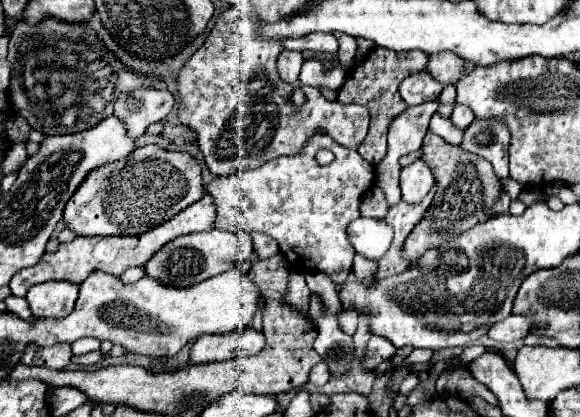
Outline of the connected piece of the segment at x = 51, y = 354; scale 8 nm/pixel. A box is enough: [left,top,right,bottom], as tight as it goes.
[20,343,72,371]

